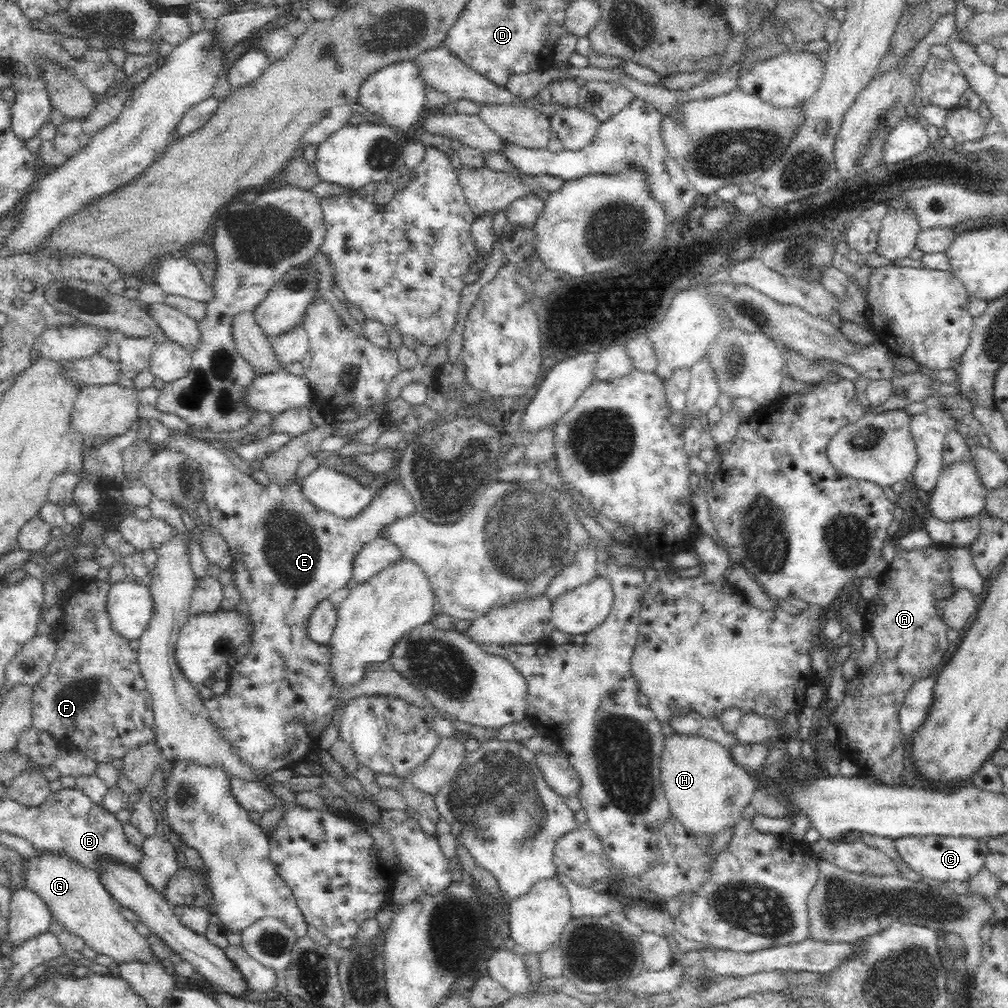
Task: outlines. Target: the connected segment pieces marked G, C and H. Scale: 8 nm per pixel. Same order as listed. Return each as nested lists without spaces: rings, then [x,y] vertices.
[[[40,852],[36,858],[26,858],[27,889],[36,893],[50,909],[52,918],[81,938],[99,954],[112,957],[114,962],[150,960],[154,958],[146,938],[136,932],[135,926],[124,919],[120,906],[93,871],[66,857]]]
[[[963,835],[908,836],[894,840],[894,845],[908,867],[924,880],[965,882],[974,878],[986,866],[986,858],[991,854],[988,840],[989,838],[968,838]]]
[[[678,734],[664,737],[661,752],[661,785],[670,813],[676,816],[692,835],[716,836],[727,828],[734,829],[736,822],[743,818],[753,792],[757,789],[751,772],[740,766],[732,757],[730,748],[720,742],[693,734]]]

